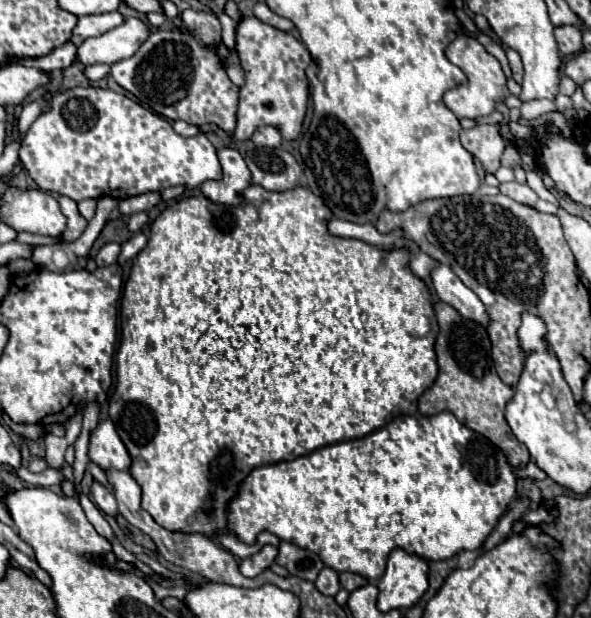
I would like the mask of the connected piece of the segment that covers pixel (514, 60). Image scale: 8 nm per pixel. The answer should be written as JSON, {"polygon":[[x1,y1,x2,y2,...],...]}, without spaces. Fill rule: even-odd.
{"polygon":[[507,49,505,53,507,53,509,65,511,65,511,71,513,71,513,79,515,79,517,83,521,83,521,81,523,81,523,63,521,63,521,57,519,57,517,51,513,51,513,49]]}

